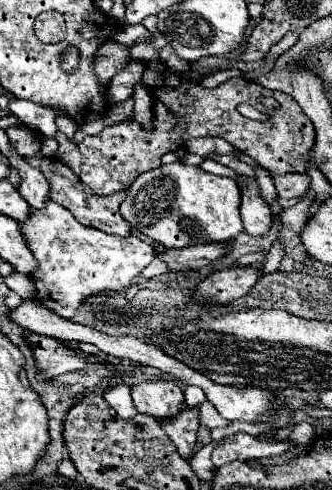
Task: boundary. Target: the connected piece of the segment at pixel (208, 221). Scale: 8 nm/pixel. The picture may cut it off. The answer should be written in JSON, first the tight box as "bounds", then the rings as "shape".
{"bounds":[121,161,243,249],"shape":[[[179,161],[161,165],[157,169],[151,169],[143,175],[139,175],[131,187],[125,191],[127,197],[121,203],[121,215],[123,219],[137,231],[145,233],[157,243],[163,243],[169,249],[181,249],[189,245],[201,245],[201,243],[219,243],[219,241],[231,241],[243,231],[243,221],[239,215],[239,199],[241,191],[237,183],[229,177],[219,177],[213,173],[203,171],[201,167],[183,165]]]}

